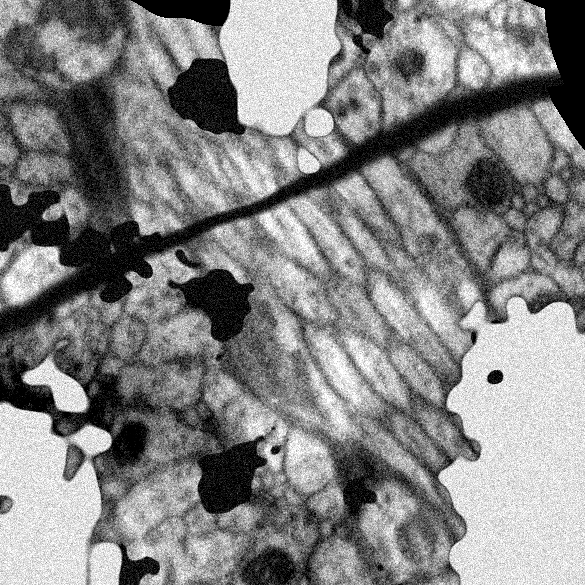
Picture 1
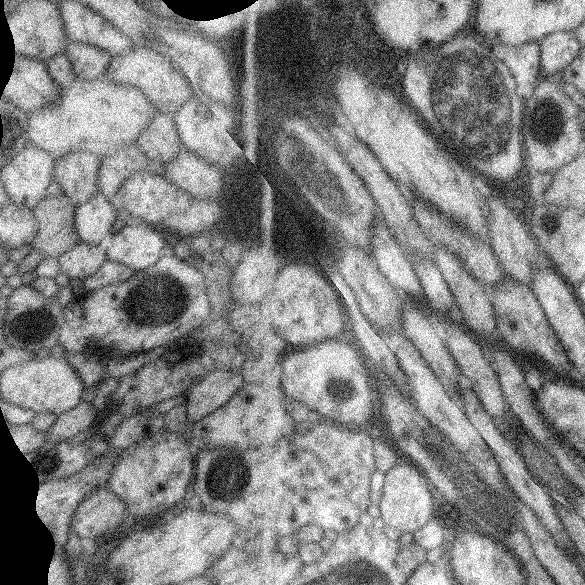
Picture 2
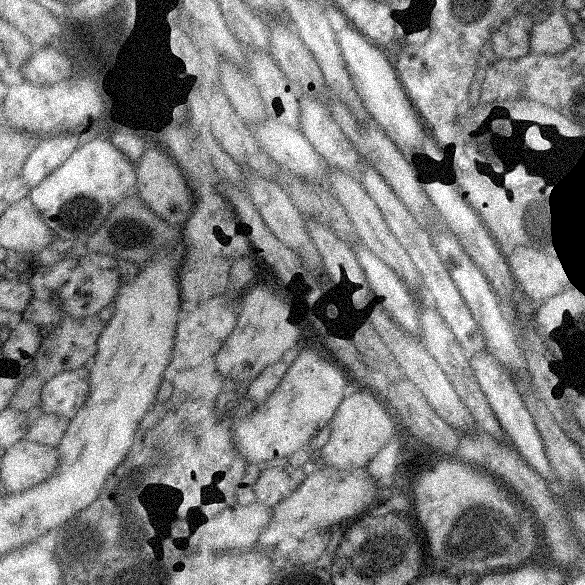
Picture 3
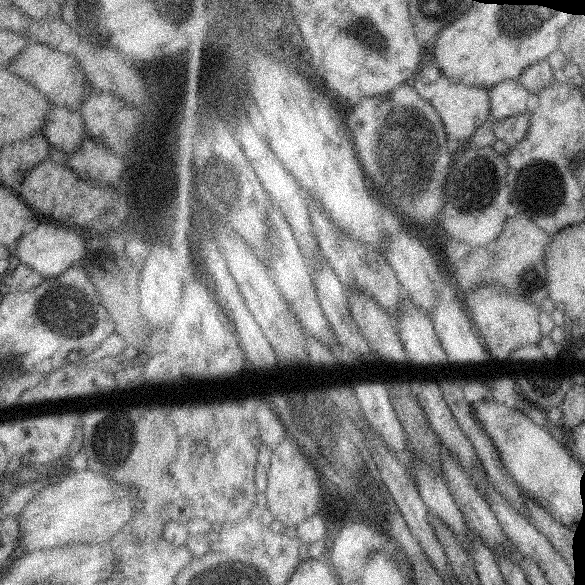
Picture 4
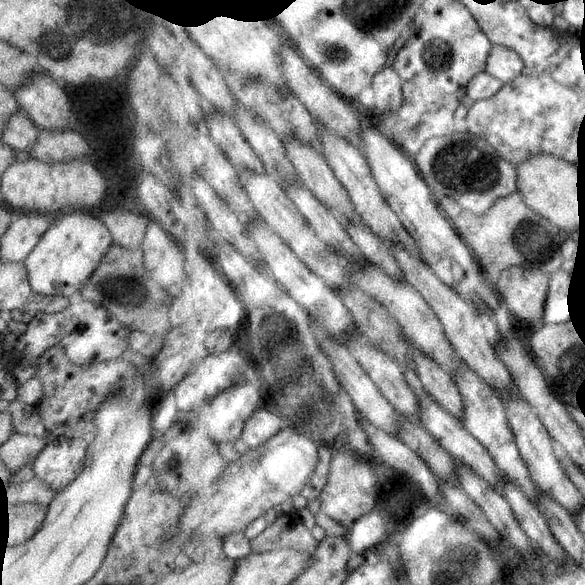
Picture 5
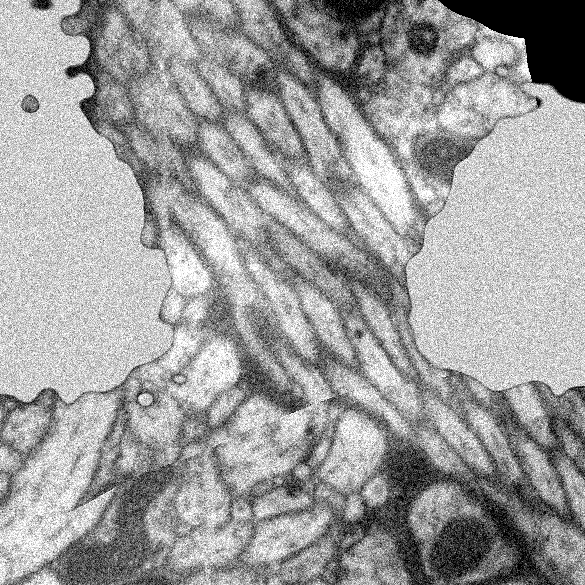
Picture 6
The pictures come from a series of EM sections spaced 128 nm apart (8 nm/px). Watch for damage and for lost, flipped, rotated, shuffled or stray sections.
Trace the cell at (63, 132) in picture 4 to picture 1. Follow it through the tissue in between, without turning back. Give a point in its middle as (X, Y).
(3, 148)

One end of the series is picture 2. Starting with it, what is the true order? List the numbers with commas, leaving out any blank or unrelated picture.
2, 4, 1, 5, 6, 3

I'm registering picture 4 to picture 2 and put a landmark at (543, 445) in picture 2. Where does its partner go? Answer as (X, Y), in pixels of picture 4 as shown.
(451, 466)

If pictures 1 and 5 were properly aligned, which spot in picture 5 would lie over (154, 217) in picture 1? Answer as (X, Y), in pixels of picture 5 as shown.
(184, 215)

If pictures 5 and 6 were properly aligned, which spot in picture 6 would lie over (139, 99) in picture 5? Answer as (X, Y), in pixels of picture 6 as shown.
(120, 74)

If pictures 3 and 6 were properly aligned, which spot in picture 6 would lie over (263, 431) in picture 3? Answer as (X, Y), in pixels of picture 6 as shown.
(263, 444)

